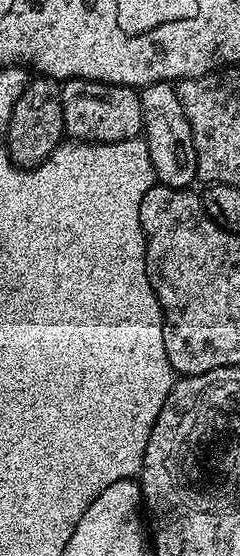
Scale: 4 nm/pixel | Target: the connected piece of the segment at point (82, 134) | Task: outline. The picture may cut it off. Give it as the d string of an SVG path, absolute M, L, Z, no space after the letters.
M68 80L62 84L62 105L66 136L83 144L111 144L136 140L142 136L140 95L122 84L105 84L95 80Z

